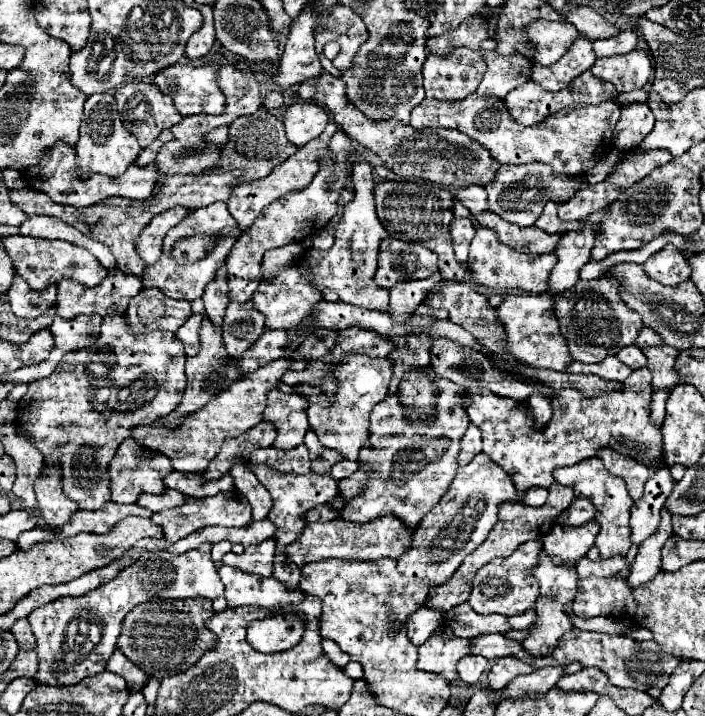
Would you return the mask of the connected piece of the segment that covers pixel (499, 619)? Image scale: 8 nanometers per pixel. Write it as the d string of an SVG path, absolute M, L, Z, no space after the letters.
M468 602L458 604L456 608L444 612L444 624L450 626L454 634L460 638L474 638L478 634L492 634L492 632L504 634L510 630L504 616L476 614Z

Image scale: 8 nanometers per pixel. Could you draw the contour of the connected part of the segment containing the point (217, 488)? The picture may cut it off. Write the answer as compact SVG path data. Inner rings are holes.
M170 472L166 476L168 488L174 488L178 492L184 492L186 496L200 498L200 496L212 496L216 492L232 492L234 490L234 478L232 474L224 474L218 480L206 480L202 474L184 474L184 472Z

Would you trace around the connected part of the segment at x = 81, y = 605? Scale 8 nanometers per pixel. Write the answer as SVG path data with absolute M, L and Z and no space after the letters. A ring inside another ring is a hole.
M202 544L196 550L188 550L184 554L172 554L168 550L156 550L156 552L144 552L140 556L140 560L136 560L134 564L126 566L124 570L120 570L120 574L110 580L108 584L102 584L100 588L80 596L80 598L60 598L54 602L48 602L36 610L32 610L28 614L28 622L32 626L32 632L36 636L36 654L38 654L38 674L36 674L36 682L38 684L46 684L46 686L68 686L68 684L76 684L88 676L94 676L98 672L104 672L106 662L110 660L112 652L116 650L116 642L120 636L120 628L122 628L122 620L128 614L128 610L132 610L134 606L148 602L150 598L208 598L214 600L218 596L224 594L224 584L218 576L218 568L210 556L210 546Z

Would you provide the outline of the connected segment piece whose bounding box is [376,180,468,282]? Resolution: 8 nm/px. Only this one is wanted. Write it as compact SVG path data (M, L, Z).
M404 180L404 182L382 182L376 186L376 212L380 216L380 222L384 224L386 232L392 234L392 238L418 242L424 248L438 254L438 268L444 278L444 282L462 282L466 280L468 266L460 264L454 256L452 240L450 240L450 220L452 214L454 194L436 186L428 186L424 182L416 180Z

